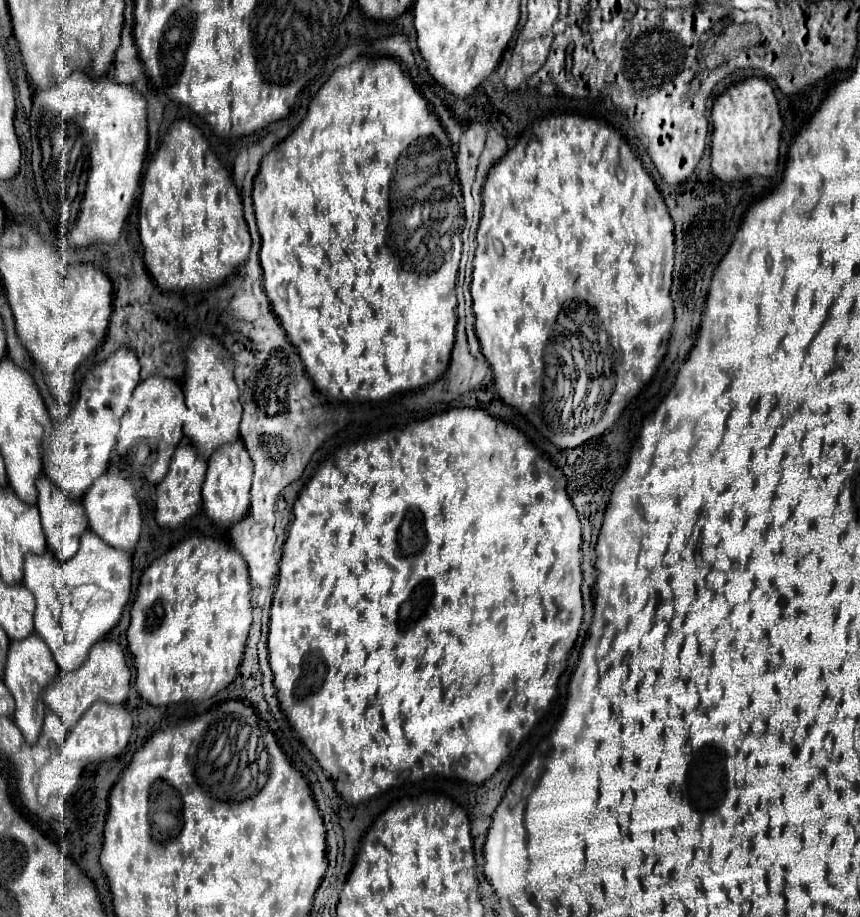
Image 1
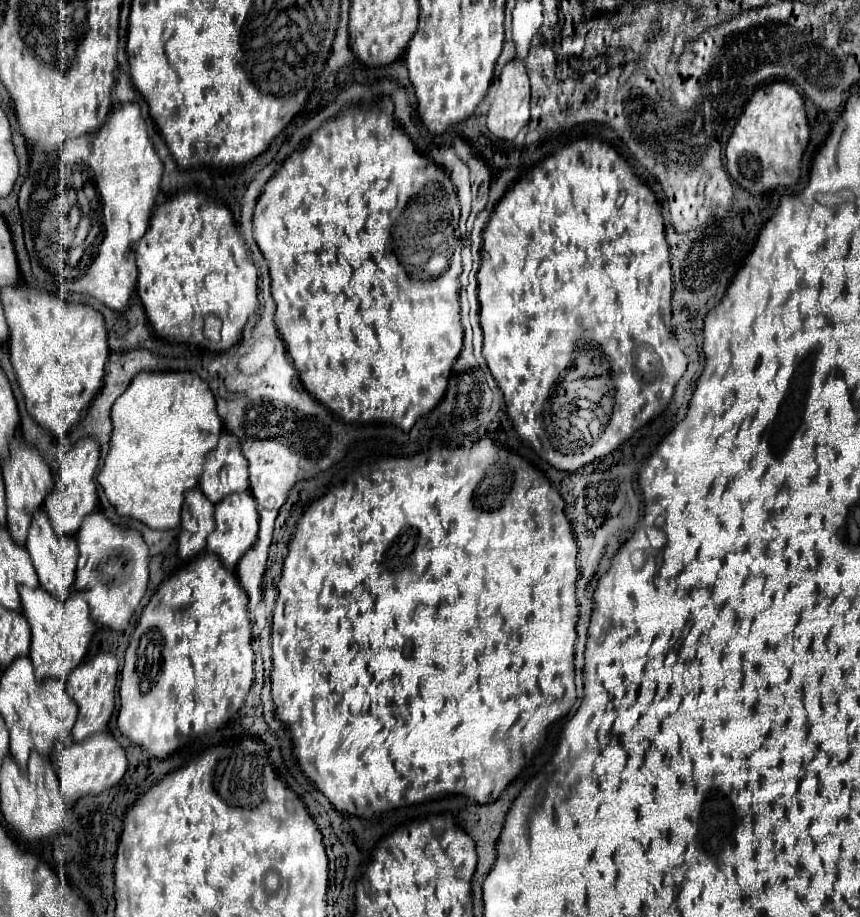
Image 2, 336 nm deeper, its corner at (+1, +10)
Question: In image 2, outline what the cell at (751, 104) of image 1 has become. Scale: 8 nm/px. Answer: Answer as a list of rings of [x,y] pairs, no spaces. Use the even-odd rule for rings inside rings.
[[[770,82],[758,88],[744,106],[726,144],[726,168],[734,182],[750,194],[792,186],[800,180],[800,158],[808,138],[810,128],[802,96],[790,82]]]

